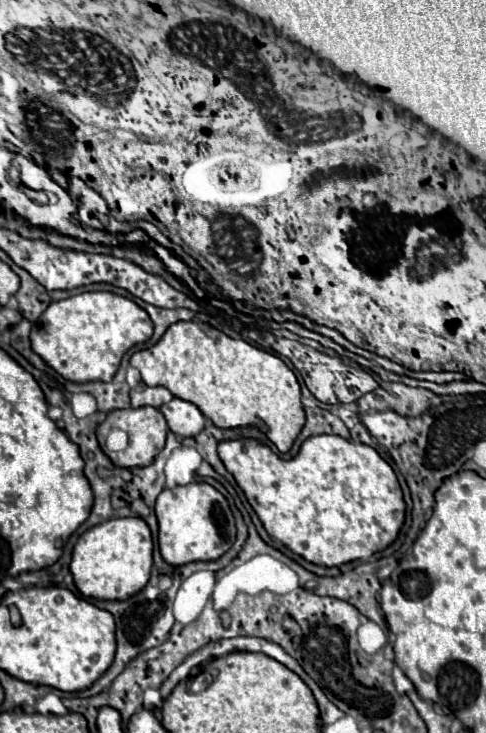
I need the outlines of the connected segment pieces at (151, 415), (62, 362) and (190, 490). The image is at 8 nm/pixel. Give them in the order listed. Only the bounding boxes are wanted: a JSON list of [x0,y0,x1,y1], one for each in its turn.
[[97,407,167,469],[31,291,153,383],[155,483,235,567]]

